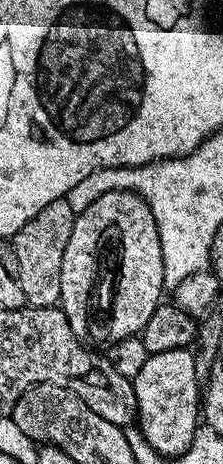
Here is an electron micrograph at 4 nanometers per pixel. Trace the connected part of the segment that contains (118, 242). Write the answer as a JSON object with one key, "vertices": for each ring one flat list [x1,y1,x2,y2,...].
{"vertices":[[130,190,104,192,100,200,92,200,84,212,76,215,72,224,72,237,68,239,68,248,64,248,64,264,60,264,60,308,66,313,74,334,85,335,87,339,95,338,104,344,141,335,144,324,148,324,152,312,156,312,163,301,162,290,165,286,160,232,156,228,152,208,148,208,142,197]]}

